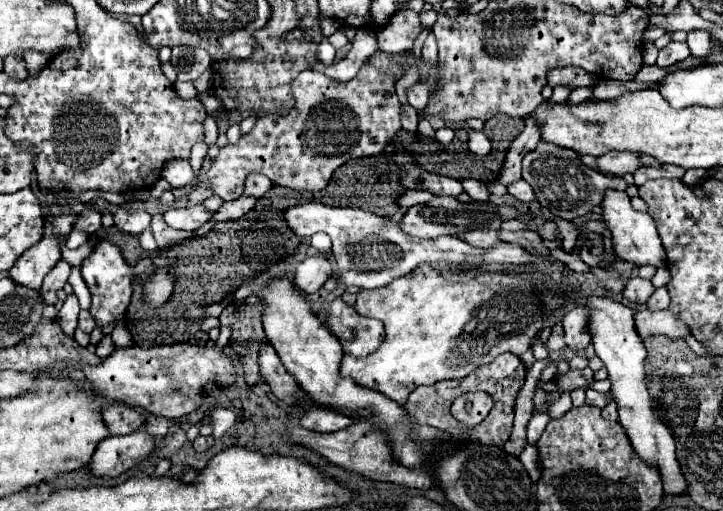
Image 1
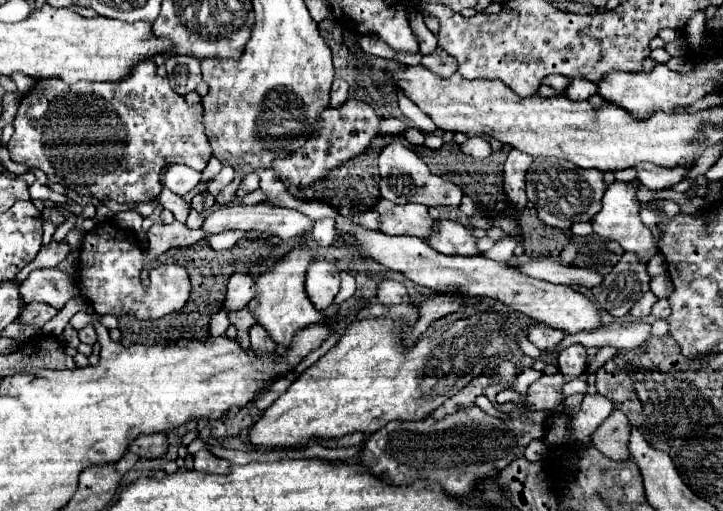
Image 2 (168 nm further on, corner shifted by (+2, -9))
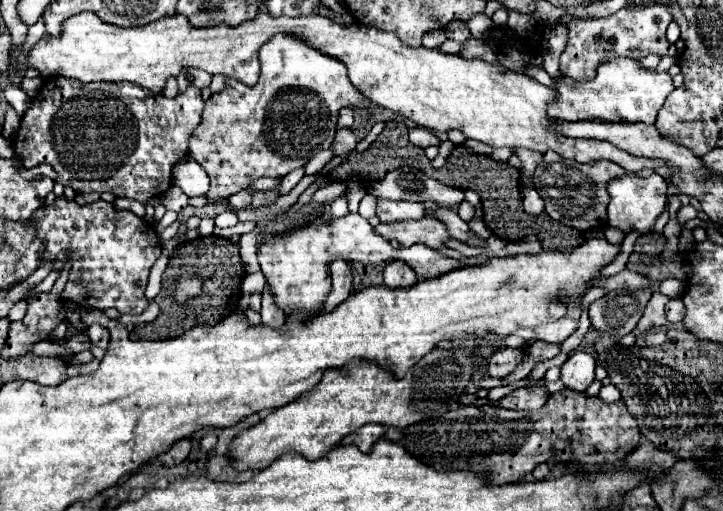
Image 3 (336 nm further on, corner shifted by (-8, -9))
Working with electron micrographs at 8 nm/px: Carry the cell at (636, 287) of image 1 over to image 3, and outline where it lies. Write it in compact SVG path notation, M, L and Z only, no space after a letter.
M654 292L648 306L646 306L646 310L644 310L644 316L640 318L640 322L636 324L636 330L632 334L636 336L640 332L648 332L652 328L666 326L668 320L666 320L666 314L664 314L664 306L668 304L668 300L670 300L668 296L664 296L660 292Z

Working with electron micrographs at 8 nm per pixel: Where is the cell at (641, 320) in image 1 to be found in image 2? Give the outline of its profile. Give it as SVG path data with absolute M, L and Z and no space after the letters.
M636 320L636 322L612 322L606 328L600 328L596 332L578 332L574 336L566 336L562 340L562 344L552 350L552 352L560 352L562 348L570 346L570 344L582 344L582 346L614 346L618 350L632 350L642 346L648 338L652 336L652 326L648 322Z

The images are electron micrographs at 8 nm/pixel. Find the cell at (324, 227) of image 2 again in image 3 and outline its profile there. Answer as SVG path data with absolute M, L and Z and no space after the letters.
M342 194L340 198L336 198L336 200L330 204L330 210L332 210L332 218L346 216L346 214L348 214L348 198L346 198L346 194Z

